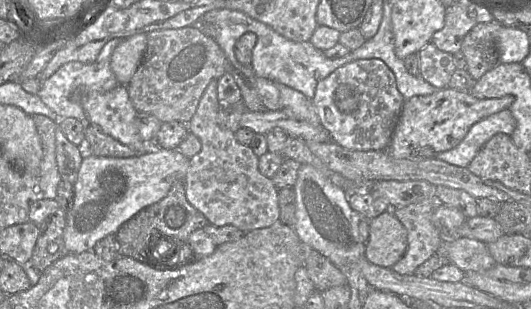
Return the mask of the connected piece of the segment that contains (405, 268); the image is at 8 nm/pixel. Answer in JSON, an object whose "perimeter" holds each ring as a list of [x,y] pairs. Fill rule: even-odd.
{"perimeter":[[[426,199],[406,207],[392,209],[407,231],[407,249],[391,269],[400,274],[414,274],[418,266],[429,259],[441,246],[442,240],[432,223],[437,206],[435,199]]]}

